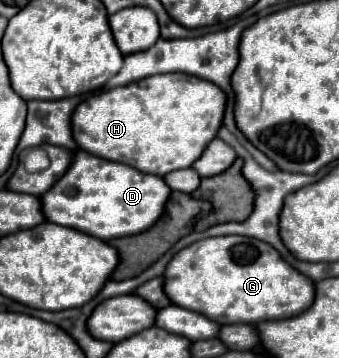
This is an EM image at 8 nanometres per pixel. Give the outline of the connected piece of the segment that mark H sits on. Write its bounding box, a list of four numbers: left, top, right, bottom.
[72,73,226,177]

